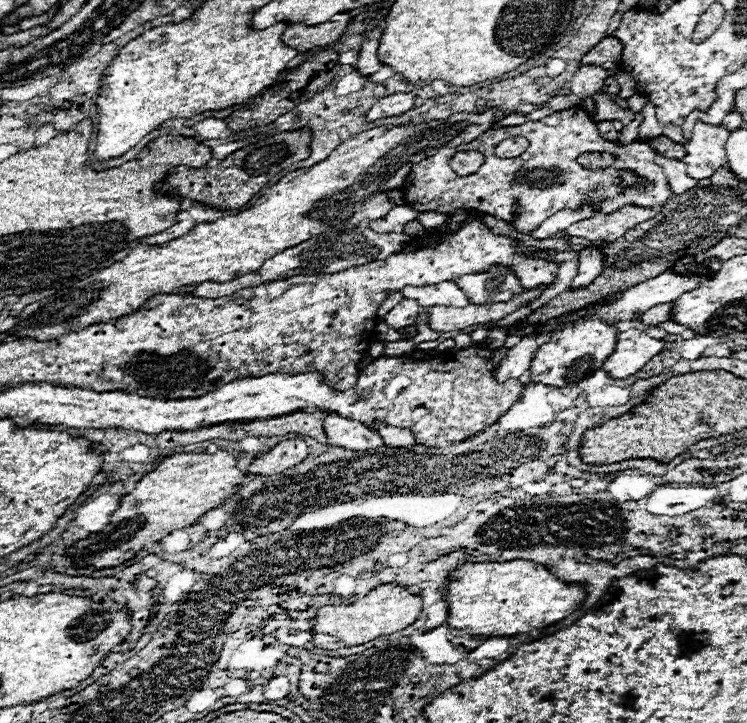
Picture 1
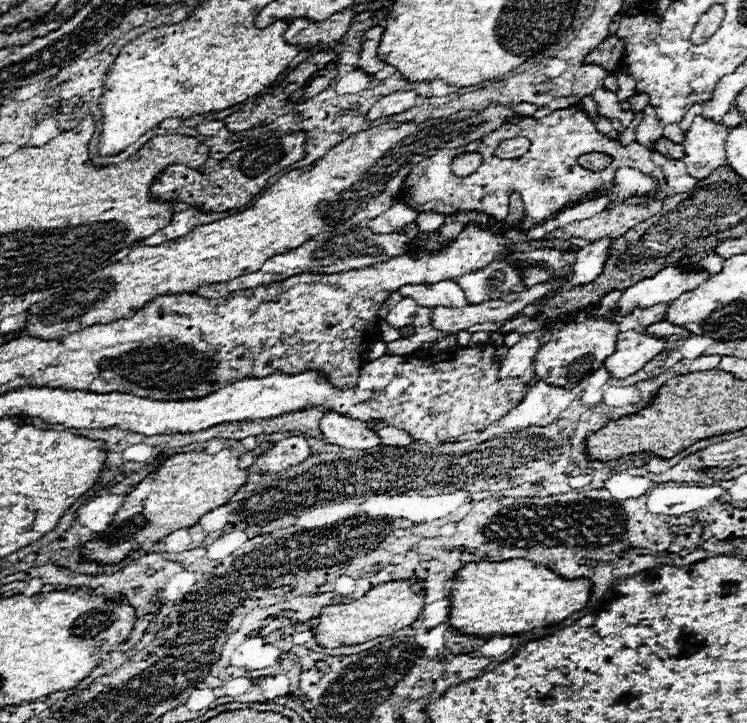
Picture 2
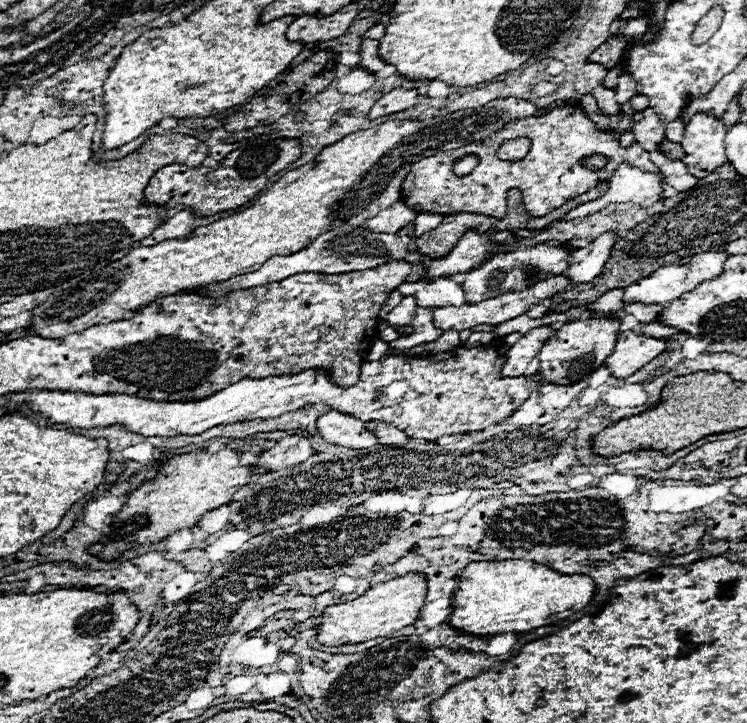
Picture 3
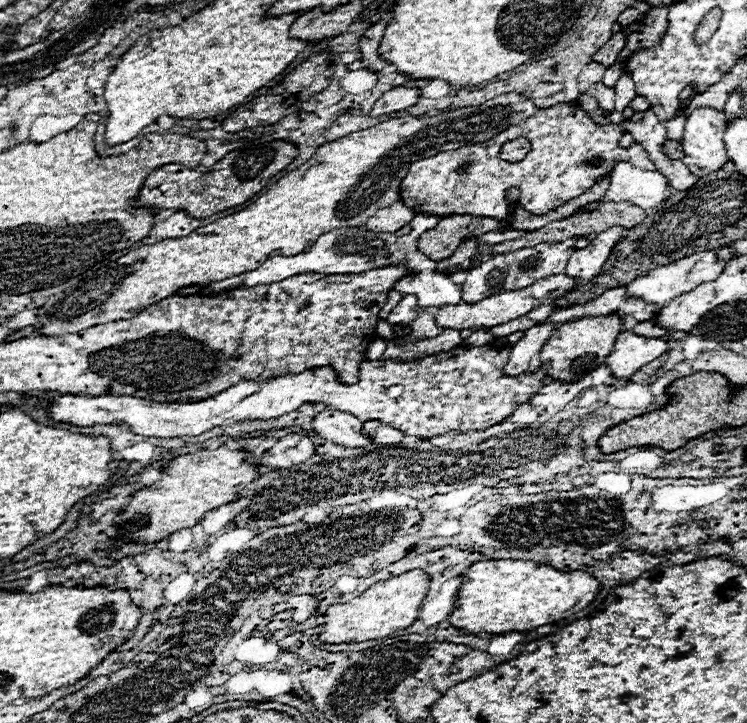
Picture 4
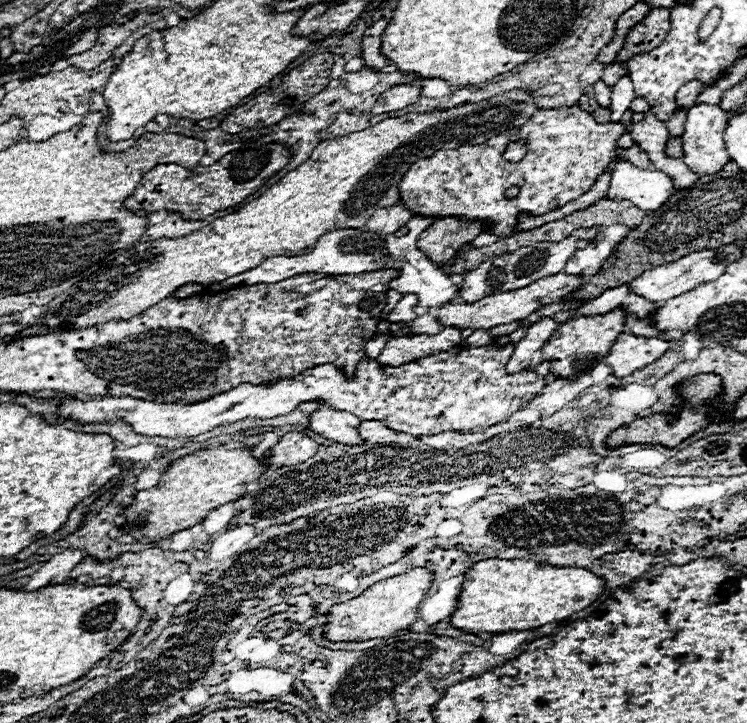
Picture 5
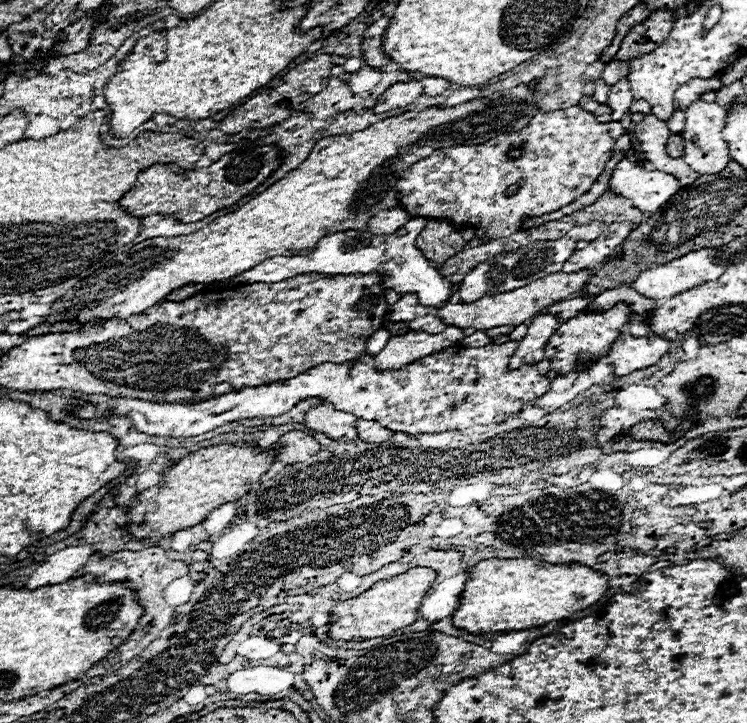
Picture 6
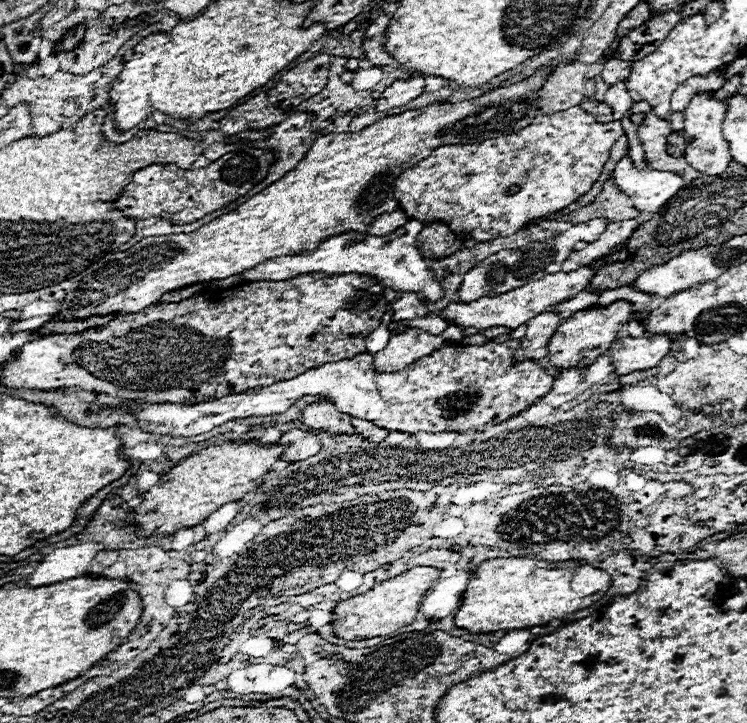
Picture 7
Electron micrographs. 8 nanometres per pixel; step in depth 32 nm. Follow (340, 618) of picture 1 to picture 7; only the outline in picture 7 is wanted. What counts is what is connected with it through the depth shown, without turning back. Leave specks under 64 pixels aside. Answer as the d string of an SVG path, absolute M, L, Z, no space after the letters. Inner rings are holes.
M414 566L392 580L378 582L368 592L354 596L350 600L342 600L334 608L334 636L344 640L366 640L376 636L390 636L394 630L408 626L416 620L416 614L420 610L420 602L424 598L424 592L432 586L432 582L438 578L440 570L428 568L428 566Z

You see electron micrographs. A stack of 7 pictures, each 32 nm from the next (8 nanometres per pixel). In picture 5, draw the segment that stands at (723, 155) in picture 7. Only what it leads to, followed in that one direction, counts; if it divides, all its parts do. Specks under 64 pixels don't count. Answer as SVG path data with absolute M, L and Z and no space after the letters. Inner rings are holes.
M700 104L700 106L692 106L686 114L686 128L682 134L682 144L684 144L684 162L688 164L688 168L698 174L698 176L706 176L706 174L714 174L718 170L724 168L724 164L730 162L728 158L728 150L726 144L722 140L724 134L724 126L728 122L728 114L718 108L718 106L708 106L708 104Z

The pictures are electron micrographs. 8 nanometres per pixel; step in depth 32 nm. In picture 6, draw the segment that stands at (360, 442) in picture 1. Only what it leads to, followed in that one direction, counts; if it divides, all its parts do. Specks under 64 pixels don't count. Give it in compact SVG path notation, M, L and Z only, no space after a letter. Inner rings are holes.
M326 402L306 412L306 426L314 432L326 434L332 440L340 440L340 438L358 440L356 420L358 420L356 416L348 412L340 412Z

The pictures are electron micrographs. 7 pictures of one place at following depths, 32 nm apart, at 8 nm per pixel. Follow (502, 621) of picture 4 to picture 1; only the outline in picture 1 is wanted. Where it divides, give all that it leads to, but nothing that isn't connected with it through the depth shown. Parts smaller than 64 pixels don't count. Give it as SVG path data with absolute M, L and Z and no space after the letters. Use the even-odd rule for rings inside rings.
M530 560L480 562L462 564L450 572L446 602L446 624L452 630L484 638L514 636L550 626L578 610L584 602L584 588L578 584L560 582L544 566Z

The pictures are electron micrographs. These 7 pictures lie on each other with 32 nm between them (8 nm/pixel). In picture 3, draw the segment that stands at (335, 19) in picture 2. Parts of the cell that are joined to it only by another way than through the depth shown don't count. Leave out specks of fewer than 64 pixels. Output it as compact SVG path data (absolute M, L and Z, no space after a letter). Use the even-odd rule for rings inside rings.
M350 4L342 8L340 12L334 12L332 16L326 16L326 18L300 16L290 24L286 38L292 42L302 42L302 44L336 40L348 30L356 14L358 14L358 4Z

